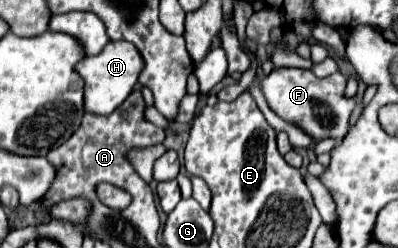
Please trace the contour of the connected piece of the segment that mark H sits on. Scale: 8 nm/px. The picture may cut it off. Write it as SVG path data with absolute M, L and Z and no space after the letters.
M126 40L110 42L100 54L84 58L78 62L76 72L84 78L84 102L86 102L86 112L92 114L112 114L134 90L138 84L142 70L142 56L138 48Z

